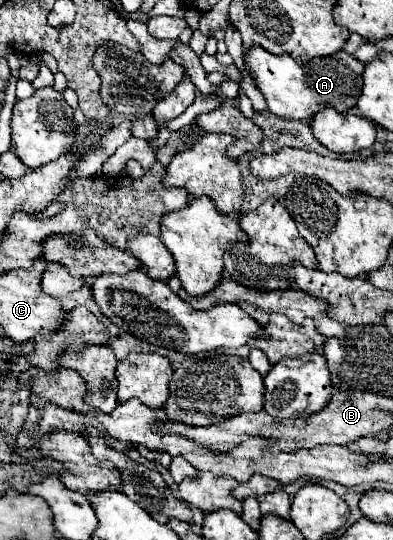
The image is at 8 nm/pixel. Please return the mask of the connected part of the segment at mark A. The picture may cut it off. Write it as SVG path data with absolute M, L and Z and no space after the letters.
M252 46L248 52L248 66L272 114L288 120L308 120L326 106L332 106L338 112L354 108L358 102L358 94L362 92L362 74L366 64L340 50L334 56L314 58L308 64L300 66L290 54L274 56L260 46Z

